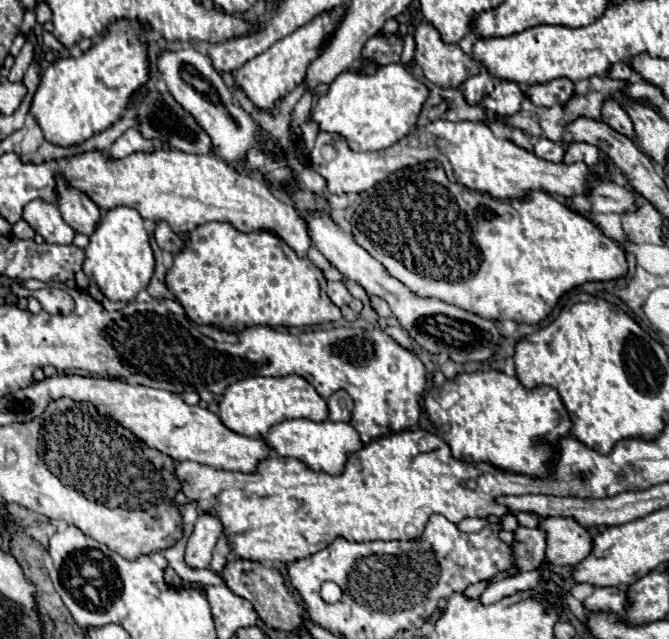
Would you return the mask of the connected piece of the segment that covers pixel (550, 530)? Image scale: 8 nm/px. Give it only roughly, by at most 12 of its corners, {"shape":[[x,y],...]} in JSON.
{"shape":[[548,517],[546,559],[578,565],[592,551],[592,533],[574,519]]}

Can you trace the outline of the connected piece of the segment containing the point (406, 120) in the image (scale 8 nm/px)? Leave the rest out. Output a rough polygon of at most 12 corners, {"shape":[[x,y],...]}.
{"shape":[[400,63],[340,73],[310,119],[352,151],[416,123],[428,89]]}

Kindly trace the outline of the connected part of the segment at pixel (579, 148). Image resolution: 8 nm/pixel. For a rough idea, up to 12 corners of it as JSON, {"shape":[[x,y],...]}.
{"shape":[[570,143],[564,163],[584,161],[592,167],[598,161],[598,147]]}

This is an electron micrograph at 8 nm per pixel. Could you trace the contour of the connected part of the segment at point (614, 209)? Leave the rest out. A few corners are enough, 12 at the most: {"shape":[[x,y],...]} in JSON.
{"shape":[[600,181],[588,195],[594,213],[636,211],[630,187]]}

